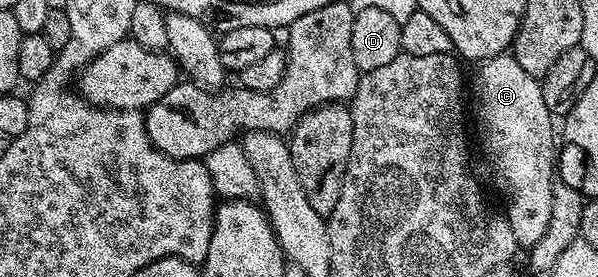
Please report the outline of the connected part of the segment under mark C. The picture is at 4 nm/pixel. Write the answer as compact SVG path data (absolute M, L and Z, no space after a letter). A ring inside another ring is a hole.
M512 54L493 56L477 72L477 132L481 135L481 156L489 163L493 184L505 199L503 215L509 220L518 245L528 250L547 230L551 218L551 190L555 179L555 118L543 102L541 80L527 74Z

